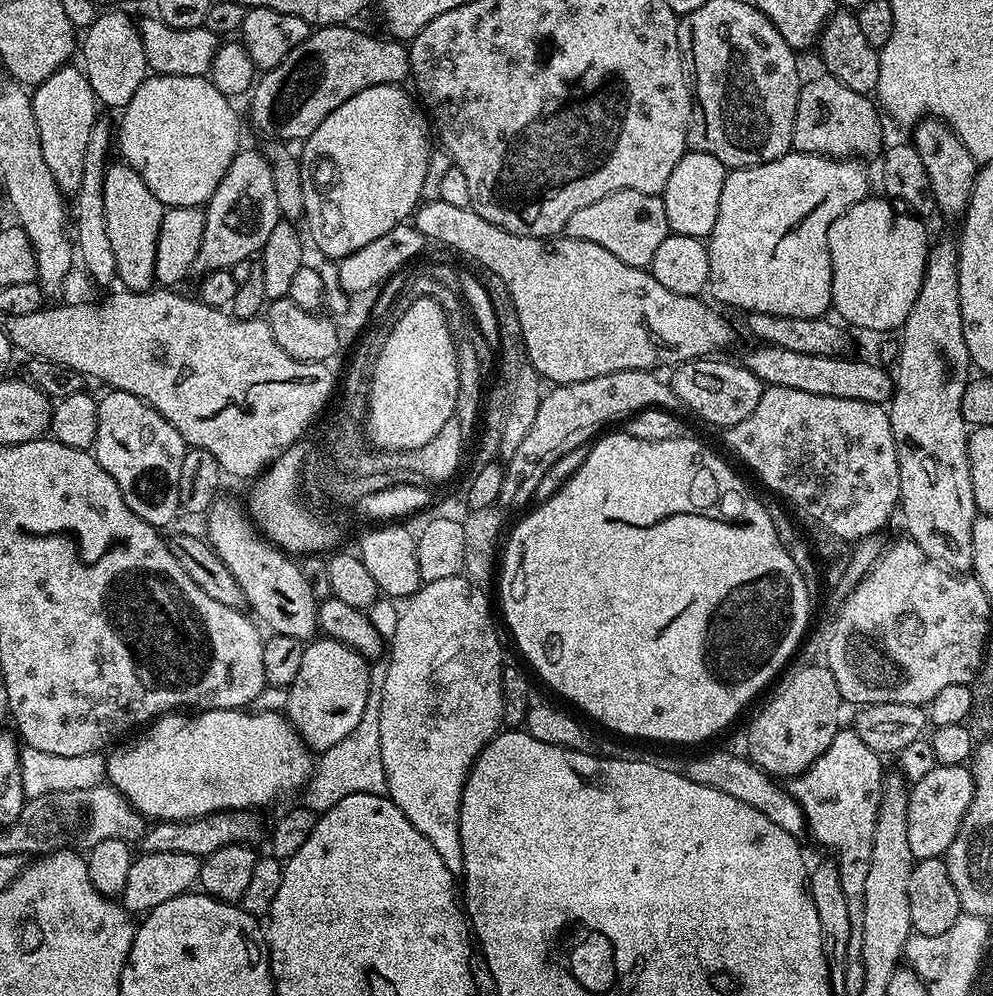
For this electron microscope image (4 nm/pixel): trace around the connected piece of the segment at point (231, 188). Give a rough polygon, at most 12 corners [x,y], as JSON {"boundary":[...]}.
{"boundary":[[237,151],[203,209],[193,273],[263,253],[282,219],[263,151]]}

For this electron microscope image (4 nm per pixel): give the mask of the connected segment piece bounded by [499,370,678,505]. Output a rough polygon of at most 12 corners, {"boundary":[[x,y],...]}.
{"boundary":[[622,370],[549,387],[499,503],[526,503],[603,424],[675,409],[671,383]]}

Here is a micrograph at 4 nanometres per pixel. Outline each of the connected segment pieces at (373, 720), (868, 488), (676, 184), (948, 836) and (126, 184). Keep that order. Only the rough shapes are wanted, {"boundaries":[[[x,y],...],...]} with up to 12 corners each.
{"boundaries":[[[387,665],[369,667],[362,722],[317,767],[303,807],[323,814],[350,794],[387,793],[378,718]],[[765,387],[733,454],[859,542],[900,503],[888,410]],[[685,151],[663,190],[678,236],[707,238],[726,169]],[[937,764],[911,785],[916,860],[943,857],[974,798],[971,767]],[[132,167],[104,174],[119,285],[156,280],[165,205]]]}

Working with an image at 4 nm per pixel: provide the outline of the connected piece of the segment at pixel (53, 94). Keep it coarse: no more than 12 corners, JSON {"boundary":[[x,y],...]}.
{"boundary":[[79,67],[31,93],[42,158],[61,192],[82,186],[98,101]]}

